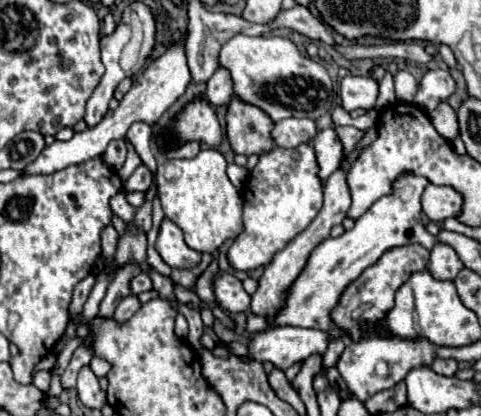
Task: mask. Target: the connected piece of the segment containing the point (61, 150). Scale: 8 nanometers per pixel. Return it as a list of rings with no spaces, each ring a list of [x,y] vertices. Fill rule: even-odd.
[[[187,32],[181,34],[181,38],[173,46],[169,46],[169,50],[165,54],[161,54],[157,60],[149,62],[149,68],[145,68],[145,72],[133,80],[131,90],[123,96],[117,110],[109,110],[97,126],[87,128],[83,132],[75,132],[75,136],[67,142],[55,140],[53,144],[47,144],[41,150],[41,154],[31,164],[27,164],[23,168],[23,174],[25,176],[49,174],[49,172],[57,172],[61,168],[67,168],[69,164],[81,164],[89,158],[101,156],[111,140],[125,138],[125,134],[133,122],[141,120],[147,124],[155,124],[161,118],[161,114],[185,92],[187,84],[191,82],[189,66],[185,64],[185,36],[187,36]]]

